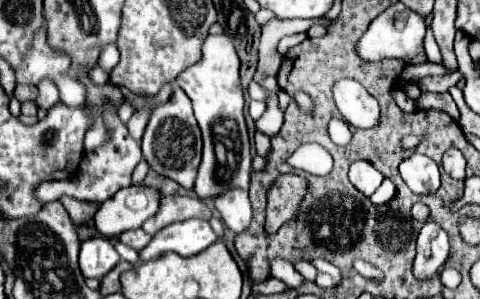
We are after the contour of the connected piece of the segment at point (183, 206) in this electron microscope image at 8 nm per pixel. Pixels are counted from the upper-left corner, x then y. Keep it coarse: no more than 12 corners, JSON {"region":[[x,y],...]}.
{"region":[[164,196],[142,228],[154,236],[170,222],[210,218],[200,198]]}

